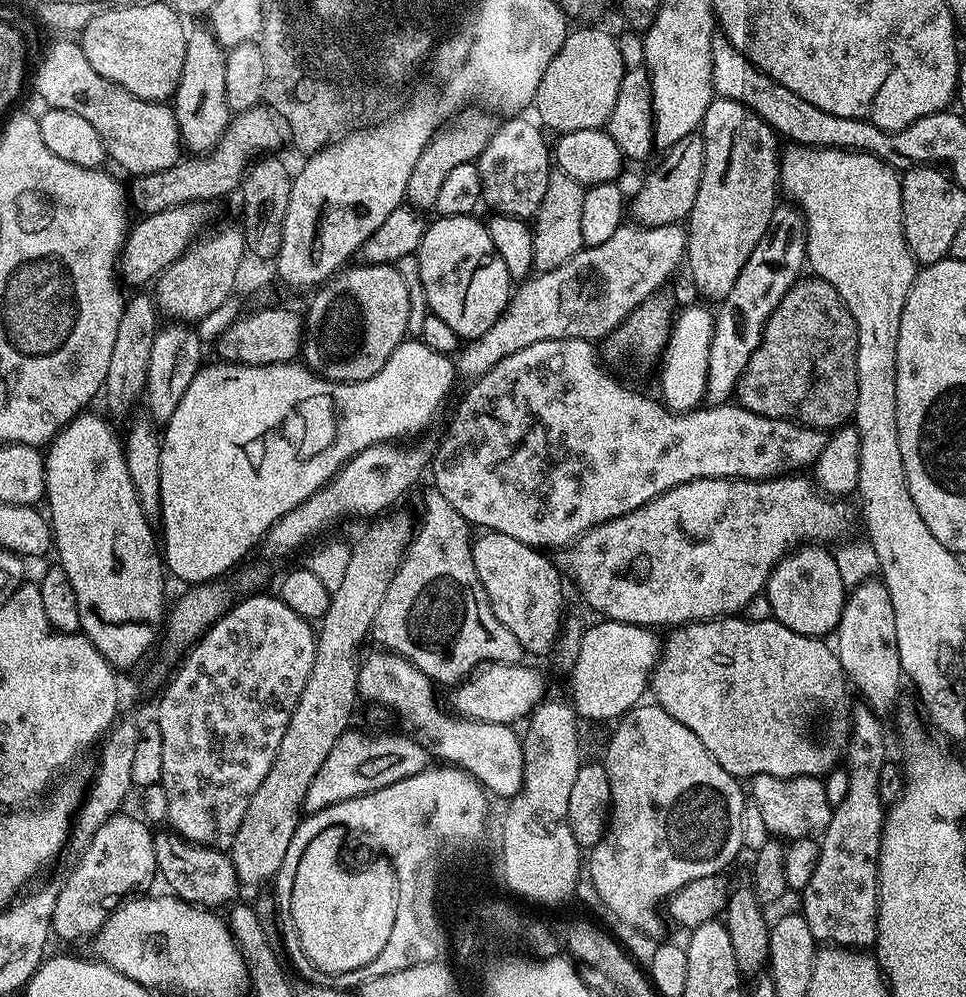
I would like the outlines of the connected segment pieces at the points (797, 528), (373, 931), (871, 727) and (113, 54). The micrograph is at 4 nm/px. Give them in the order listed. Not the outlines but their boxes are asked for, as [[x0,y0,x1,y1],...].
[[562,474,852,626],[293,823,399,976],[802,702,890,950],[78,2,186,102]]

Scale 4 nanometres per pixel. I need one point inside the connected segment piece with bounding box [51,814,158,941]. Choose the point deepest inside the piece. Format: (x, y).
(120, 858)

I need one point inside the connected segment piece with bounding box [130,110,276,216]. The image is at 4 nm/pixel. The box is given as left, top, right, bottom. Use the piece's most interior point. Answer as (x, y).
(217, 174)

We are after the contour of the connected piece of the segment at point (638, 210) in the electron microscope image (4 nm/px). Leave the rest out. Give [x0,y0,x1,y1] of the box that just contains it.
[630,134,704,228]

